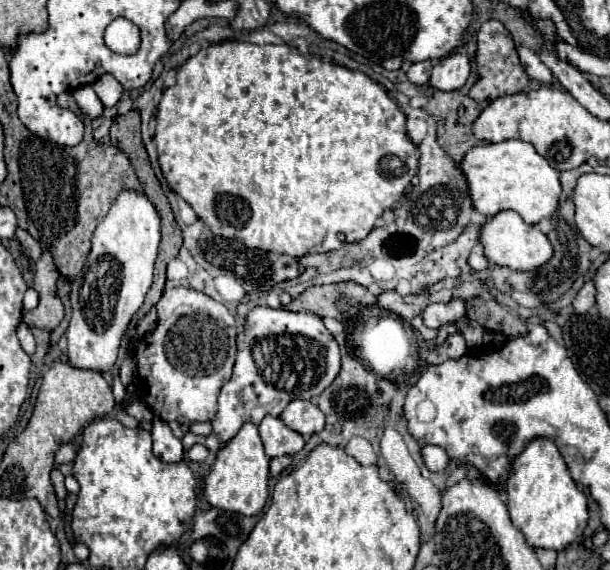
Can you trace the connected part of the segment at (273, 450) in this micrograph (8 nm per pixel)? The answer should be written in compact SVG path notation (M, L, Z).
M266 415L262 423L258 425L260 437L266 449L268 457L280 457L280 455L296 455L304 447L304 437L292 429L288 429L280 417Z

